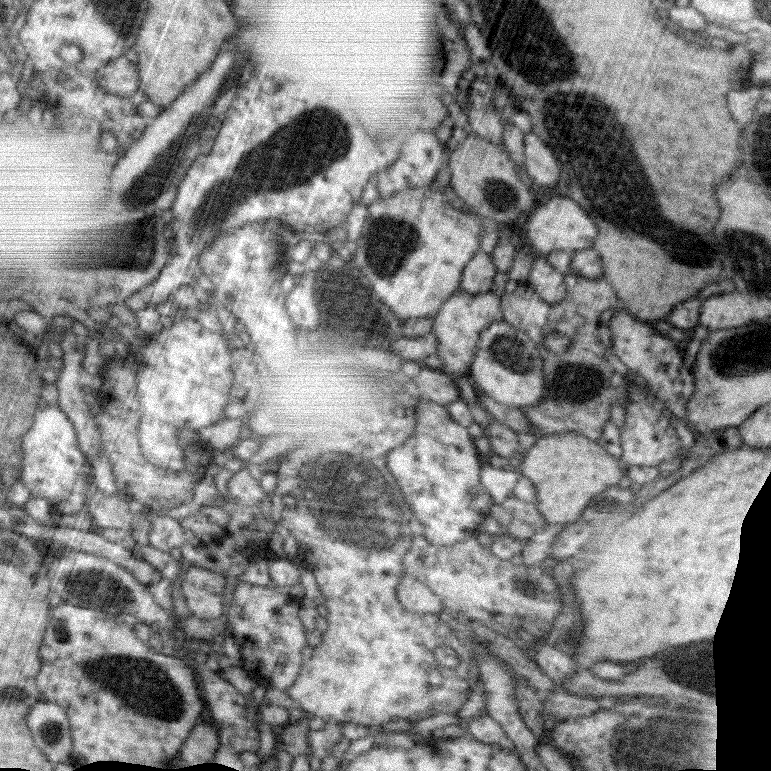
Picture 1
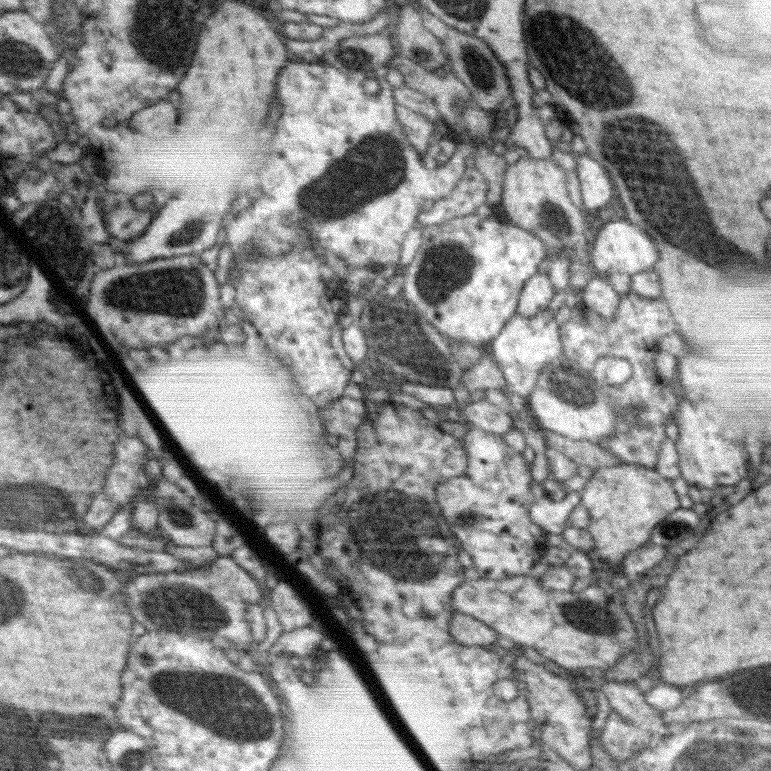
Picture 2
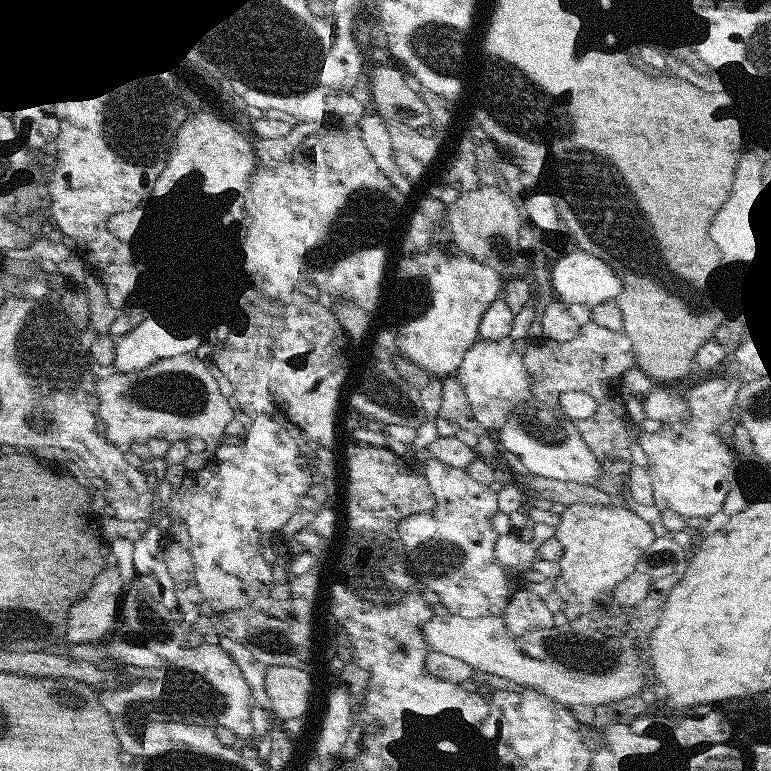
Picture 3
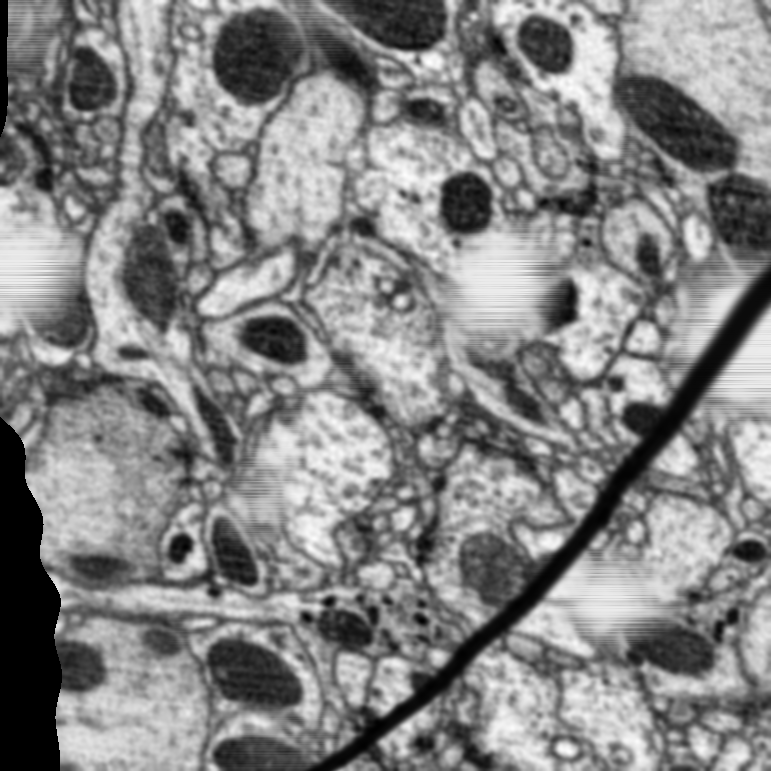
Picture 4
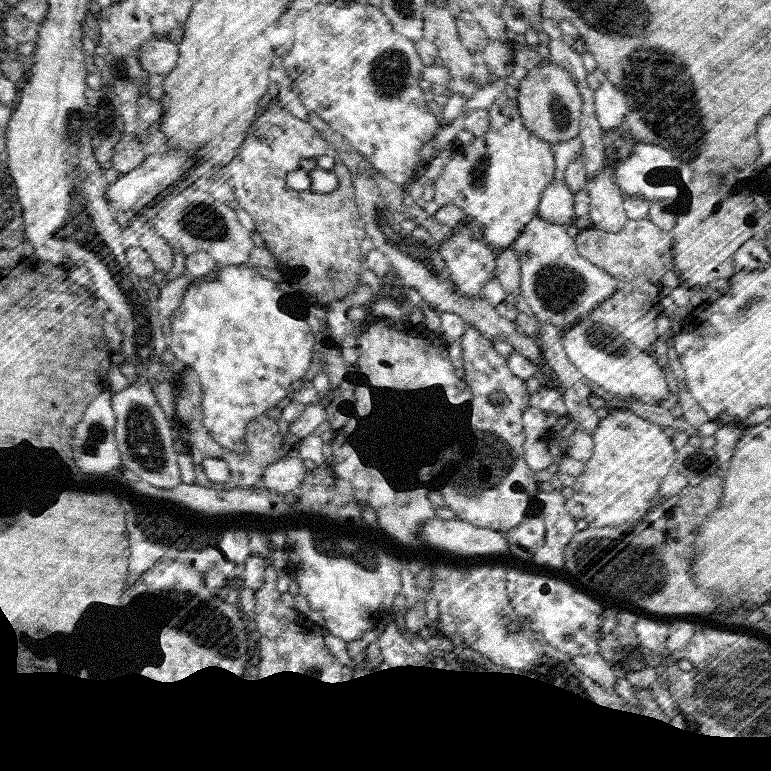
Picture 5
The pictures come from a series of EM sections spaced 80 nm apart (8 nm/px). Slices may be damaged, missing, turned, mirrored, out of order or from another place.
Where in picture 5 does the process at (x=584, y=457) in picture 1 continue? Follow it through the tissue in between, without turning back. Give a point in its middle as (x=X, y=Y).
(x=630, y=459)

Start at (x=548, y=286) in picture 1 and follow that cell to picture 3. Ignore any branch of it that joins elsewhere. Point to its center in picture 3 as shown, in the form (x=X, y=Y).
(x=558, y=325)

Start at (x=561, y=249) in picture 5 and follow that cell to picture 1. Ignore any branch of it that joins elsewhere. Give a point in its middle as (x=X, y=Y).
(x=457, y=327)

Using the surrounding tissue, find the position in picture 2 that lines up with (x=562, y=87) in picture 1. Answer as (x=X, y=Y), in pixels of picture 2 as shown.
(x=614, y=111)

